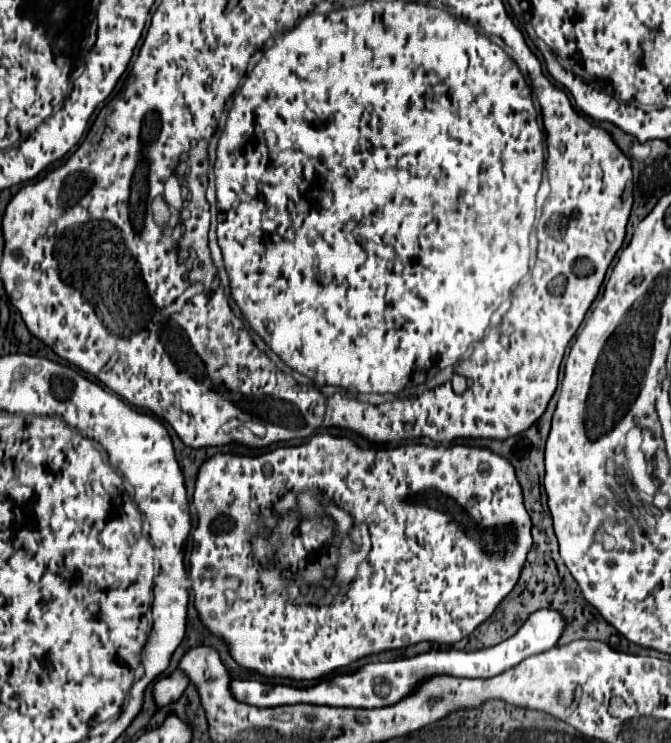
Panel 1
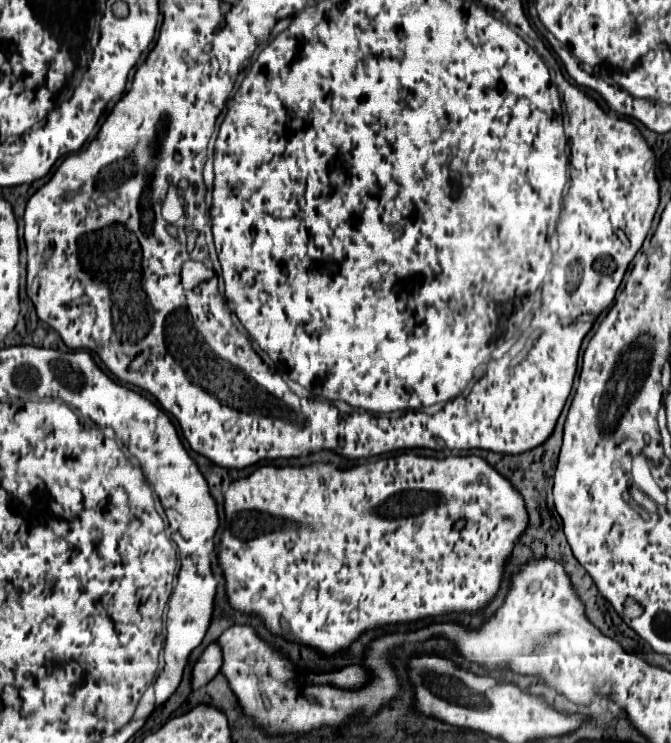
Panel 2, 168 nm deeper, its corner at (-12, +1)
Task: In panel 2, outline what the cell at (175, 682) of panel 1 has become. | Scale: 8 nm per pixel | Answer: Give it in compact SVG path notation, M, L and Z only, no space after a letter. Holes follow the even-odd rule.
M212 642L202 656L198 658L194 670L192 670L192 686L202 688L206 686L218 672L220 672L220 664L222 664L222 652L220 652L220 644Z

